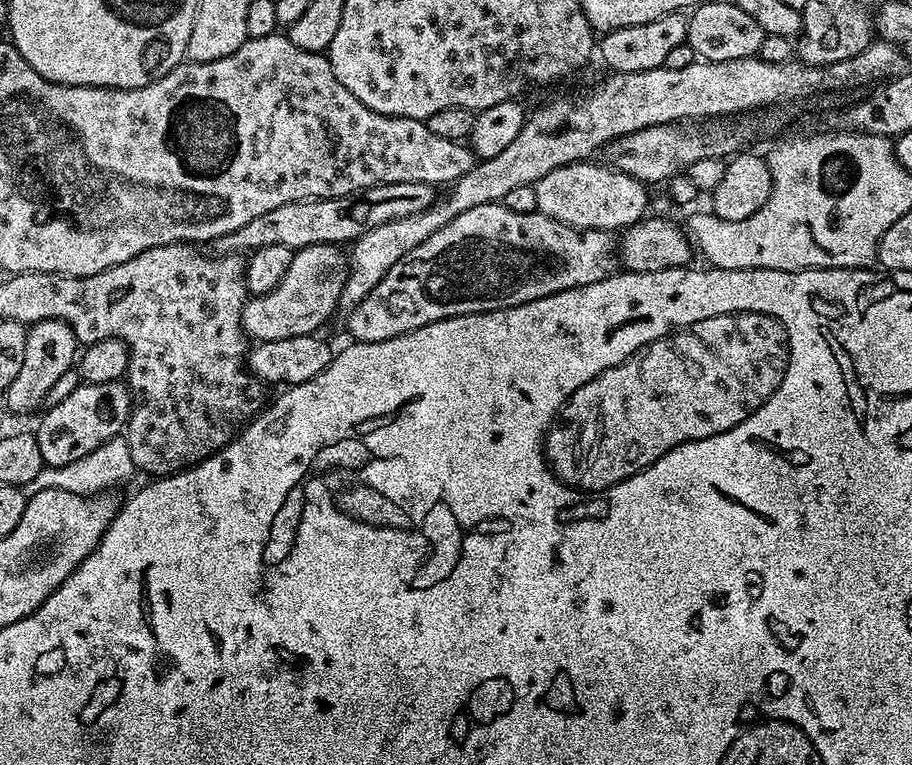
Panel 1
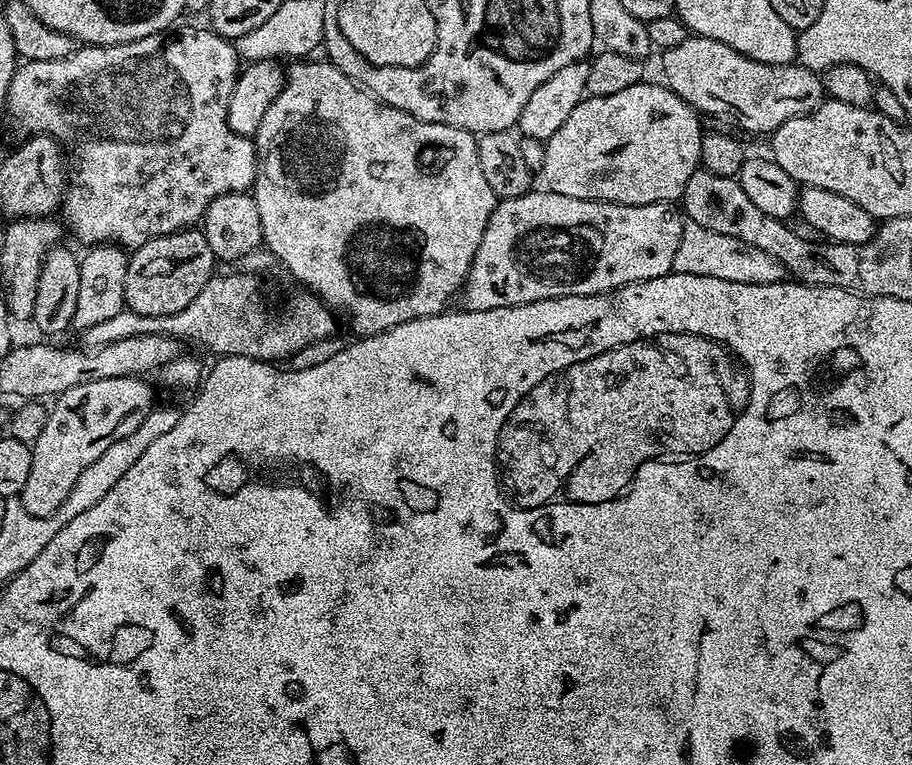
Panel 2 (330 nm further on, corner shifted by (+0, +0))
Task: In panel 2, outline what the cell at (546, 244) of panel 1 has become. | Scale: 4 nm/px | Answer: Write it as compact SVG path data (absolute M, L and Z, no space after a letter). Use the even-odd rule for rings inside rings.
M530 190L521 196L503 198L497 203L496 209L490 214L488 225L484 231L478 250L472 259L468 277L459 293L463 311L477 312L478 310L494 310L495 308L513 308L519 304L529 304L539 300L553 300L563 296L597 296L600 292L613 292L616 288L624 288L628 284L637 284L650 278L667 276L674 266L674 254L678 251L678 242L682 242L682 230L686 220L679 211L676 212L671 203L663 204L614 204L610 200L583 200L570 198L566 194L558 194L547 190Z

